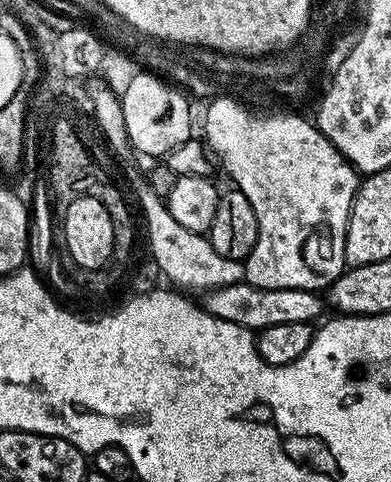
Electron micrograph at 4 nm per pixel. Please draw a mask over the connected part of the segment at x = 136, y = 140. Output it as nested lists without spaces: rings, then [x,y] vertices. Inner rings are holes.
[[[137,71],[129,89],[120,95],[122,115],[126,119],[128,144],[140,153],[160,159],[186,143],[193,136],[192,109],[175,84],[163,81],[152,71]],[[168,84],[168,85],[167,85]],[[180,93],[182,94],[180,94]],[[161,156],[161,157],[160,157]]]

